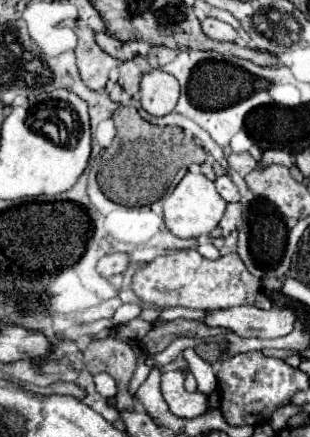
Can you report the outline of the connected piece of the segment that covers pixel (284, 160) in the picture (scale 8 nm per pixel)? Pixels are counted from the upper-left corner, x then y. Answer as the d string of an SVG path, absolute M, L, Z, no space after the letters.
M268 149L268 151L262 153L262 159L258 161L258 169L266 169L272 163L290 167L294 163L294 155L288 153L288 151L282 151L282 149Z

